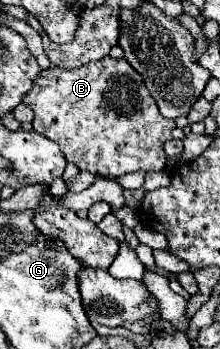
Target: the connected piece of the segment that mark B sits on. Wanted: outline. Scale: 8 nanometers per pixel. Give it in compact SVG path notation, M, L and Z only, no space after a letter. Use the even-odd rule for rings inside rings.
M102 58L92 62L90 66L80 68L58 68L52 66L42 70L38 82L34 82L32 90L22 100L32 108L34 120L32 126L38 134L58 142L62 154L68 162L76 164L80 170L98 172L102 176L122 176L126 172L156 172L166 166L164 142L172 138L172 130L176 128L174 120L164 118L148 92L142 76L126 62L126 58Z

